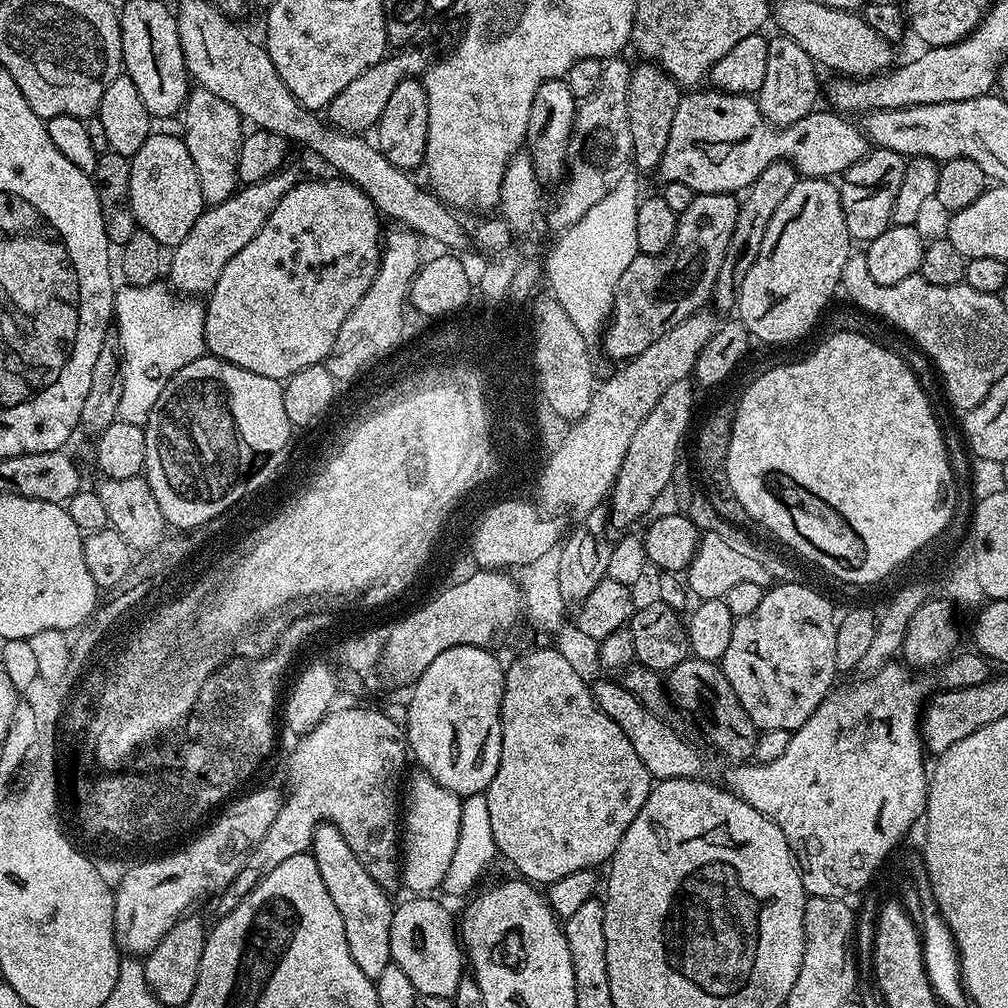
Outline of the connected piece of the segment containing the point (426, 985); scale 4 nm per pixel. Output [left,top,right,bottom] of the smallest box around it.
[390,898,466,998]

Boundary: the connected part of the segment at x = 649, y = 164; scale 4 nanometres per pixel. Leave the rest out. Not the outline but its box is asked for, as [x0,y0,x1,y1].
[628,62,682,171]

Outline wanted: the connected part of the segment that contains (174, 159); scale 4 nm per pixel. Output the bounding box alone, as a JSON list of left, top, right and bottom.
[128,131,206,246]

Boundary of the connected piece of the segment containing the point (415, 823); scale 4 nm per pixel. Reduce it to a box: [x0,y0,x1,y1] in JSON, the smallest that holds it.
[402,774,462,894]

